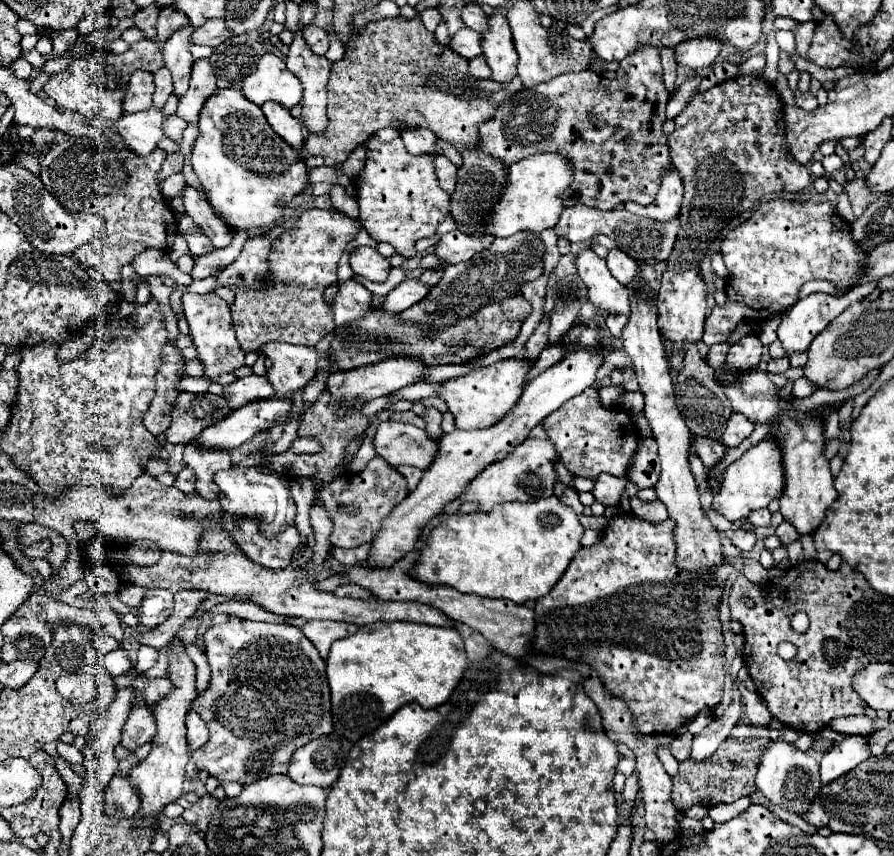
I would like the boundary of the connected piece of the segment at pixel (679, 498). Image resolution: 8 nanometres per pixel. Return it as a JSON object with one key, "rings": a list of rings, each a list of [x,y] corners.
{"rings":[[[635,301],[635,309],[629,313],[627,329],[621,333],[621,343],[627,355],[633,359],[633,369],[645,395],[645,417],[653,431],[653,439],[659,445],[659,459],[661,459],[661,475],[655,485],[655,493],[659,501],[667,507],[669,517],[677,521],[675,527],[675,543],[677,543],[677,565],[687,571],[695,573],[709,573],[709,569],[717,567],[723,557],[719,553],[719,535],[713,523],[707,519],[705,511],[699,503],[697,483],[689,469],[689,447],[691,447],[691,433],[675,405],[673,383],[669,375],[669,359],[665,345],[661,341],[657,329],[657,309],[647,309],[647,305],[639,305]]]}

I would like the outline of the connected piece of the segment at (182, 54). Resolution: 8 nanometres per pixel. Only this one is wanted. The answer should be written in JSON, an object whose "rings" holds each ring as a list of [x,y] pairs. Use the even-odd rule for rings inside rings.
{"rings":[[[191,25],[183,27],[169,41],[165,41],[165,47],[163,47],[163,61],[173,75],[173,95],[177,97],[181,97],[189,87],[191,65],[193,65],[193,57],[189,53],[191,33],[193,33]]]}

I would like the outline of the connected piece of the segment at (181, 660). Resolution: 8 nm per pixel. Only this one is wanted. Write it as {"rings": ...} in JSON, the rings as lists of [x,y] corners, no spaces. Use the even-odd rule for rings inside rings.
{"rings":[[[173,639],[171,645],[167,647],[173,655],[169,655],[169,669],[167,677],[173,683],[173,691],[163,697],[157,707],[155,707],[155,719],[157,719],[157,733],[151,741],[151,751],[145,761],[141,761],[137,767],[131,769],[129,779],[137,785],[139,797],[141,797],[141,809],[139,813],[145,815],[145,821],[153,825],[157,821],[157,815],[163,811],[167,803],[177,801],[183,795],[183,781],[185,781],[185,767],[189,761],[189,751],[187,751],[187,741],[185,741],[185,715],[191,709],[191,703],[197,697],[195,689],[195,663],[189,659],[185,653],[185,643],[181,639]]]}

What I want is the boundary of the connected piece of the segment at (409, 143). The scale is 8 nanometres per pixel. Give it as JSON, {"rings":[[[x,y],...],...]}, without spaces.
{"rings":[[[403,129],[401,139],[411,155],[441,155],[437,135],[431,129]]]}

